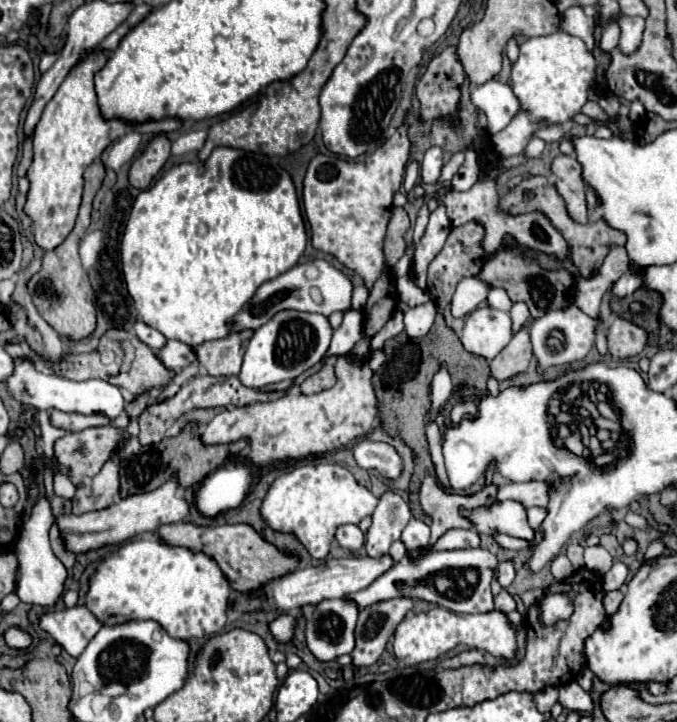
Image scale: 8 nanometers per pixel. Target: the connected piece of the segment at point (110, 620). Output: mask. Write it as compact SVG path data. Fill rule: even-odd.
M146 532L136 535L117 551L103 559L95 573L89 579L87 589L87 609L103 623L103 625L117 625L131 619L153 619L157 621L173 639L189 639L189 637L203 637L219 633L227 625L229 613L229 581L217 563L205 553L193 553L185 547L169 547L161 543L157 532Z

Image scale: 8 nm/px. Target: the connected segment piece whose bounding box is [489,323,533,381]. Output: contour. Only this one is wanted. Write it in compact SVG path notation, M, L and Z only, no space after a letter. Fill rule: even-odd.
M525 323L517 333L513 333L509 345L493 361L489 361L491 375L497 381L503 381L515 373L527 371L531 357L533 357L533 353L531 353L529 325Z

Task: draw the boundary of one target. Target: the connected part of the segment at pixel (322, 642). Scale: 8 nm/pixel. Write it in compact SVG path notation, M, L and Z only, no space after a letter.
M323 599L315 605L315 611L307 617L305 623L305 643L317 661L321 663L335 661L339 655L353 651L357 615L359 615L359 607L351 599Z

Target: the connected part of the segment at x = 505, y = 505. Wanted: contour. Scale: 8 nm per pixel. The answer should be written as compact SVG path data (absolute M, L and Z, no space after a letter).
M503 501L495 503L489 509L475 509L473 513L467 513L471 521L475 523L475 529L481 533L507 533L525 541L535 539L535 531L529 527L523 505L517 505L517 501Z

